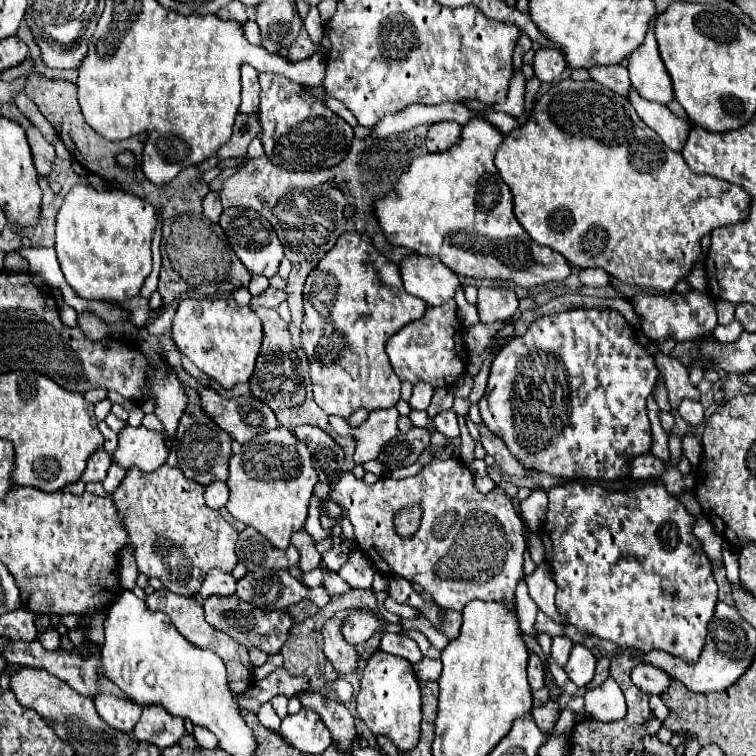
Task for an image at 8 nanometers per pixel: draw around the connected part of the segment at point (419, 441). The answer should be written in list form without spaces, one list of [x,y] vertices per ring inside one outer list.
[[[412,427],[406,435],[404,441],[392,441],[390,445],[386,443],[382,447],[382,451],[378,453],[378,461],[386,467],[386,469],[398,469],[398,467],[410,467],[412,463],[416,463],[418,455],[428,447],[430,443],[430,431],[420,429],[420,427]]]

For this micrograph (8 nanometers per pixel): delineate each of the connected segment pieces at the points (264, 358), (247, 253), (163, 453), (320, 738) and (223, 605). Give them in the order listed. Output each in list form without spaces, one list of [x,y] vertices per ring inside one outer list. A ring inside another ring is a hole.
[[[258,307],[256,315],[260,317],[262,325],[264,325],[264,341],[262,341],[262,349],[260,349],[260,355],[258,355],[254,375],[250,379],[252,393],[256,397],[264,399],[274,411],[296,407],[304,401],[306,391],[304,391],[304,377],[300,375],[300,369],[298,369],[298,355],[292,349],[288,325],[278,317],[278,313],[274,309]],[[292,399],[298,399],[298,401],[292,401]]]
[[[230,207],[230,209],[224,209],[224,213],[220,215],[220,227],[228,237],[232,251],[238,255],[238,259],[250,273],[260,273],[260,275],[266,275],[268,279],[276,275],[278,265],[284,259],[284,251],[272,225],[264,217],[260,217],[256,211],[250,211],[250,209]]]
[[[124,427],[120,431],[120,445],[112,453],[112,461],[122,469],[130,471],[138,467],[140,471],[156,471],[162,463],[166,463],[168,449],[164,445],[164,437],[148,431],[146,427]]]
[[[302,707],[296,715],[288,715],[282,719],[280,735],[292,745],[298,747],[304,753],[322,753],[326,747],[330,747],[332,737],[320,715],[316,711],[310,711]]]
[[[210,595],[206,601],[204,601],[204,615],[206,615],[206,621],[218,629],[218,631],[224,631],[226,635],[230,635],[234,641],[238,641],[240,645],[244,645],[246,649],[262,649],[266,651],[268,655],[272,653],[278,653],[284,645],[284,641],[288,639],[288,631],[292,627],[292,619],[290,619],[290,613],[286,609],[280,609],[280,611],[262,611],[258,607],[252,607],[244,601],[240,601],[236,595]]]

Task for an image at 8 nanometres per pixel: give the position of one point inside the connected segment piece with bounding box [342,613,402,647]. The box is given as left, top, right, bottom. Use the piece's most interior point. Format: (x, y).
(359, 627)

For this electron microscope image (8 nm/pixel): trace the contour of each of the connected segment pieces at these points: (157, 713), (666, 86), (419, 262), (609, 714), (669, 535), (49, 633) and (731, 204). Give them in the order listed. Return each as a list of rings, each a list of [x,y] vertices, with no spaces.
[[[144,705],[142,717],[134,727],[134,737],[138,741],[148,741],[166,749],[186,733],[184,719],[170,715],[164,707],[158,705]]]
[[[652,27],[646,33],[646,43],[630,55],[628,71],[632,85],[644,99],[662,105],[668,105],[674,99],[674,87],[658,53],[658,43],[654,39]]]
[[[416,253],[402,259],[400,277],[404,289],[410,295],[424,299],[428,305],[446,303],[454,297],[454,291],[460,285],[458,277],[438,259],[428,259]]]
[[[608,677],[599,687],[585,693],[584,709],[592,719],[610,723],[626,715],[626,701],[618,684]]]
[[[568,483],[568,485],[562,485],[562,487],[552,487],[548,491],[548,511],[546,511],[546,523],[540,529],[540,539],[546,547],[546,561],[552,567],[554,581],[558,585],[556,605],[560,607],[560,611],[564,611],[568,615],[568,619],[574,627],[578,627],[580,631],[594,633],[600,639],[612,641],[612,643],[620,645],[622,649],[624,647],[636,647],[640,651],[660,649],[660,651],[666,651],[674,657],[684,659],[686,663],[696,663],[696,659],[698,659],[698,655],[704,647],[708,621],[712,619],[714,605],[718,601],[718,585],[716,585],[716,579],[712,575],[712,563],[706,557],[700,541],[692,533],[694,523],[696,523],[696,519],[676,501],[674,495],[670,495],[666,491],[664,485],[648,483],[640,489],[626,491],[626,493],[624,491],[608,491],[606,487],[592,485],[592,483]]]
[[[51,628],[46,629],[46,631],[40,631],[38,641],[41,642],[45,649],[54,650],[60,647],[61,637],[53,628]]]
[[[564,79],[564,81],[558,81],[556,85],[552,85],[544,95],[540,95],[528,121],[504,137],[502,145],[496,151],[494,163],[496,163],[498,173],[502,175],[504,183],[512,191],[514,215],[516,215],[518,223],[526,229],[526,233],[532,237],[534,243],[548,245],[552,251],[558,251],[560,255],[564,255],[568,259],[568,263],[574,267],[580,267],[580,269],[600,267],[630,287],[650,287],[650,289],[656,289],[662,293],[672,293],[676,289],[676,283],[684,281],[690,275],[690,271],[694,269],[694,265],[704,261],[706,253],[700,247],[700,239],[704,235],[708,235],[716,227],[736,225],[736,223],[746,221],[750,205],[752,205],[750,195],[742,187],[732,185],[722,179],[714,179],[710,175],[692,173],[690,167],[686,165],[682,153],[668,149],[662,143],[662,139],[648,125],[644,125],[644,121],[636,115],[634,107],[630,105],[630,101],[626,97],[610,91],[608,87],[604,87],[592,79],[588,79],[588,81]]]

